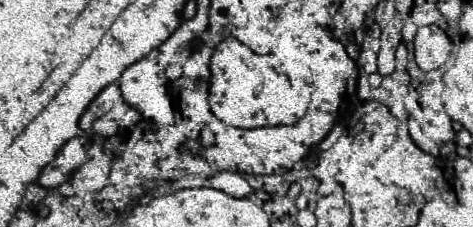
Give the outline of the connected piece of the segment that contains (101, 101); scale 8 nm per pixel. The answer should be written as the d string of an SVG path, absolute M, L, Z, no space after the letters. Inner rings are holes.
M110 83L108 87L104 87L98 97L88 105L88 109L82 113L80 121L78 121L78 127L82 131L88 131L90 125L94 123L94 119L102 117L104 113L108 113L112 109L112 105L120 99L120 87L116 83Z

